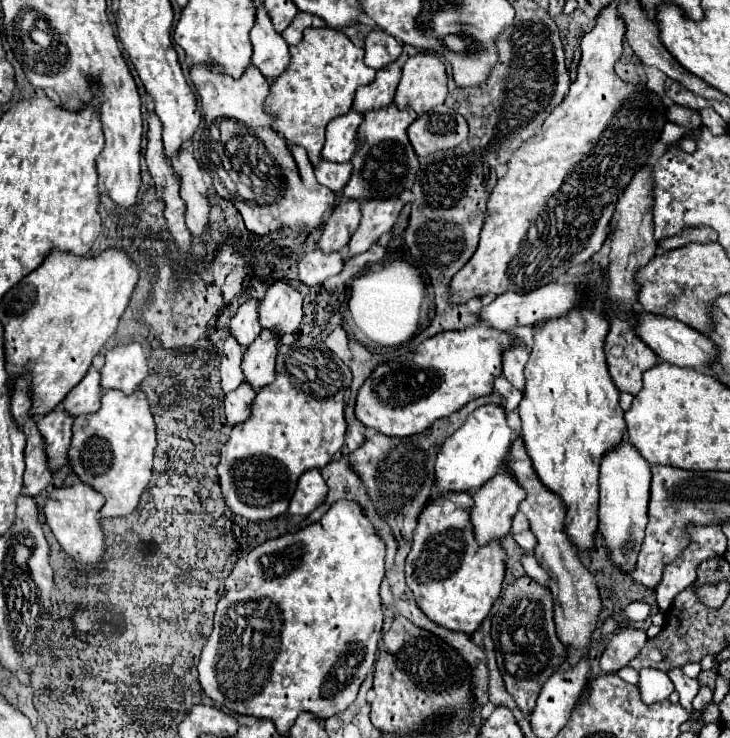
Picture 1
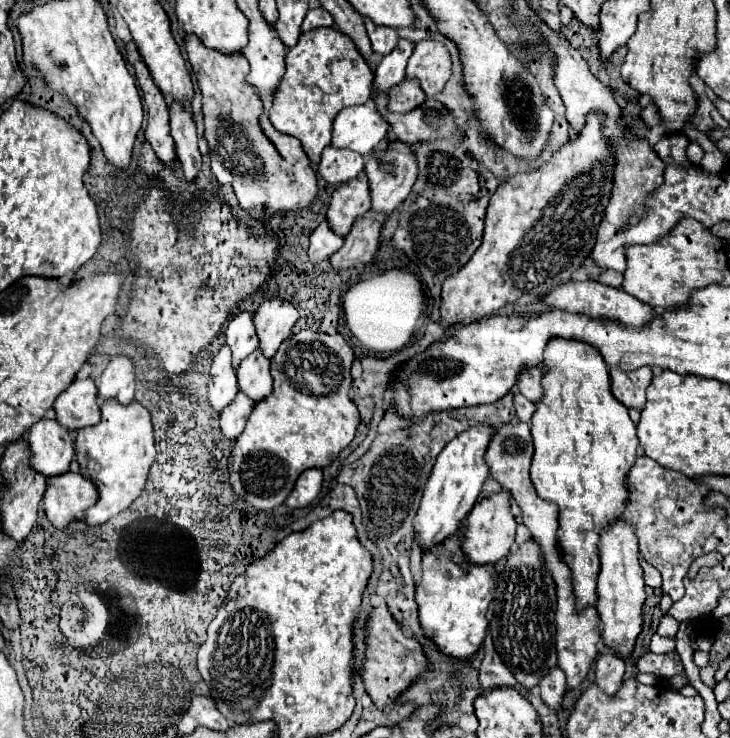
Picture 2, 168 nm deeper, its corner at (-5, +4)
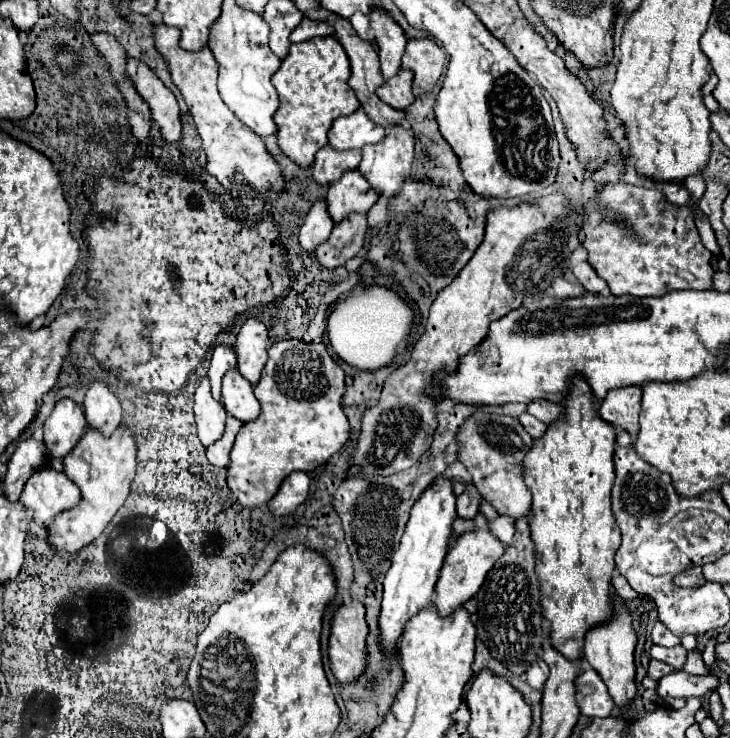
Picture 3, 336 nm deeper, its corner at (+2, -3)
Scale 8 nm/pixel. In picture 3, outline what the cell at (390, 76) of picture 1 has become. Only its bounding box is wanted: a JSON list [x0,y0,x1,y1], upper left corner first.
[350,6,408,79]

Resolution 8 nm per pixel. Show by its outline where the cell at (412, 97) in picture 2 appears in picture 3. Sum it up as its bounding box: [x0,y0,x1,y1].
[376,69,416,109]

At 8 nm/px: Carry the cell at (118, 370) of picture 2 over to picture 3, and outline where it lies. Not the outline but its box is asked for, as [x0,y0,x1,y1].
[82,381,122,437]

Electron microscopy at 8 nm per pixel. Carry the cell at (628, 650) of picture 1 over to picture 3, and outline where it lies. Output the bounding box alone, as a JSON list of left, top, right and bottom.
[576,669,614,717]

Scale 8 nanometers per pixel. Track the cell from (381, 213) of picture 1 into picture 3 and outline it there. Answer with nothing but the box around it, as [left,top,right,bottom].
[358,127,414,199]

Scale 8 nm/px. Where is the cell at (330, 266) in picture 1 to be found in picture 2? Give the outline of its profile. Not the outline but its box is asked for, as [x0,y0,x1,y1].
[309,220,343,262]

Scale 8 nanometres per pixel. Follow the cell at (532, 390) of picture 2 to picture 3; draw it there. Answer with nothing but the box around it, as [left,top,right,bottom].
[526,401,560,423]

